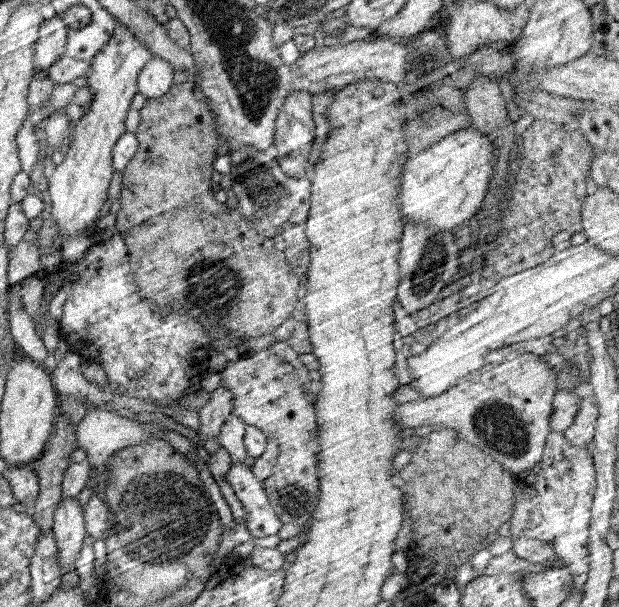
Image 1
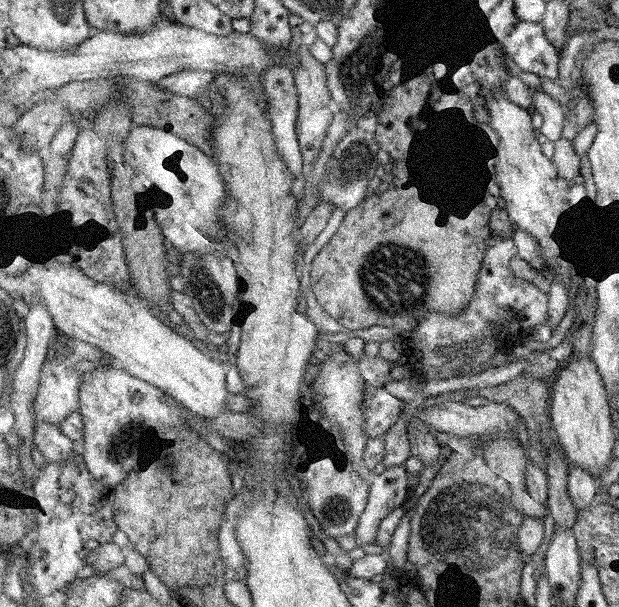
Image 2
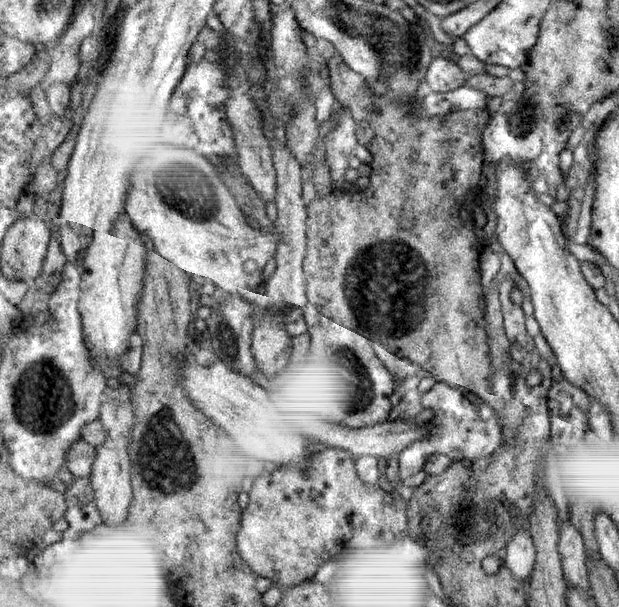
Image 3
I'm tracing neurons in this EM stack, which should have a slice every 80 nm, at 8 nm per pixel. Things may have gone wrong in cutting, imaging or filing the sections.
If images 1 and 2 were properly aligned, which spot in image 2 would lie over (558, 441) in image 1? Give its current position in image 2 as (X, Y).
(71, 451)

